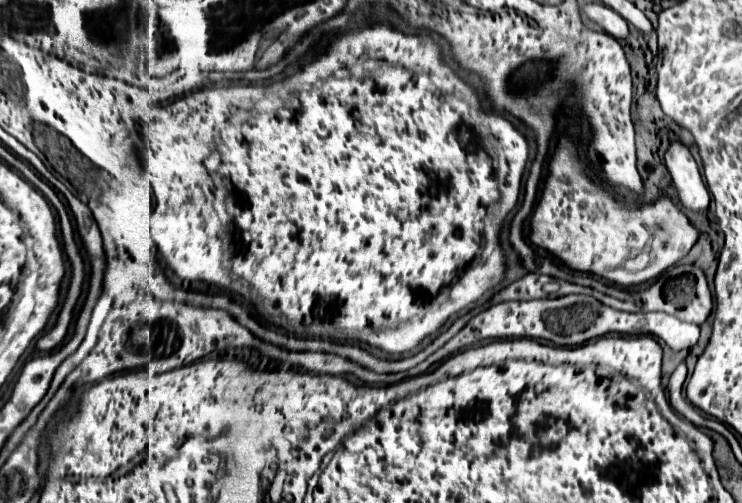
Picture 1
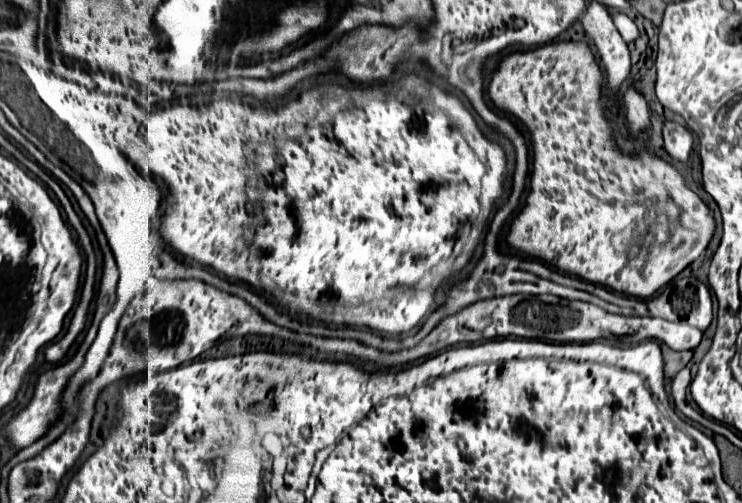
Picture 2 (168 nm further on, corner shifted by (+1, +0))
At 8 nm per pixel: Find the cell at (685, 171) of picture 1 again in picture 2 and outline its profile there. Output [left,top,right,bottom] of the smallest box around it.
[663,122,693,162]

